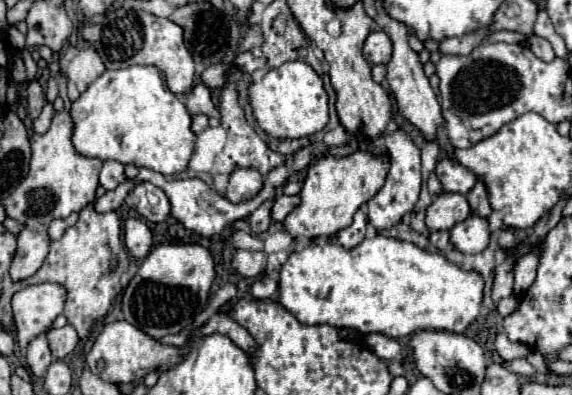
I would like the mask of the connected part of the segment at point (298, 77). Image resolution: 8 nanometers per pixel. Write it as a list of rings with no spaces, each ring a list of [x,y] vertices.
[[[302,60],[286,62],[268,70],[260,82],[252,82],[248,96],[258,126],[274,138],[312,136],[328,124],[328,94],[324,90],[324,82]]]

